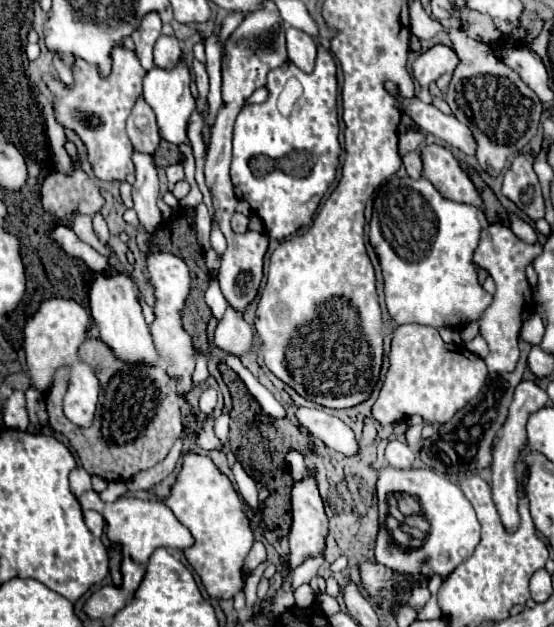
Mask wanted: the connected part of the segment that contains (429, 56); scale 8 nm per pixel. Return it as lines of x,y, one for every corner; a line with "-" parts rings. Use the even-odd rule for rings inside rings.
436,43
428,51
424,51
412,65
412,69
414,69
412,75
420,83
420,90
417,93
418,98
426,104
431,104
430,92
422,92
422,88
428,90
430,83
434,83
440,75
454,73
458,63
460,63
460,59
450,45

